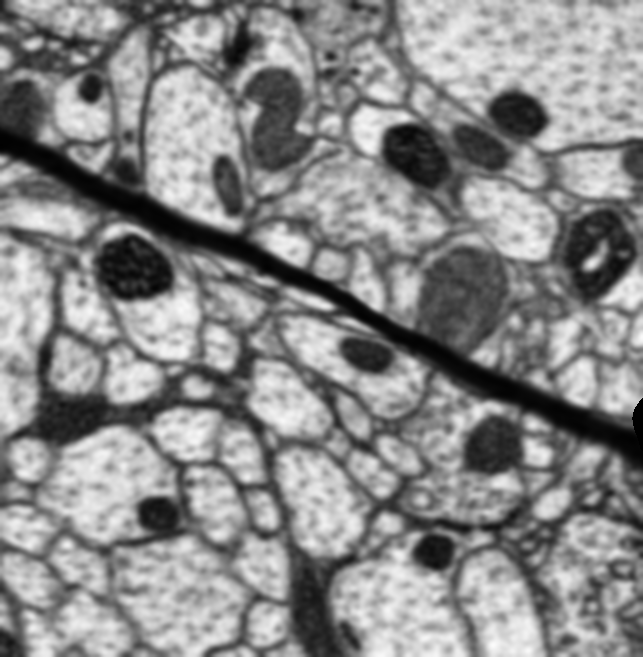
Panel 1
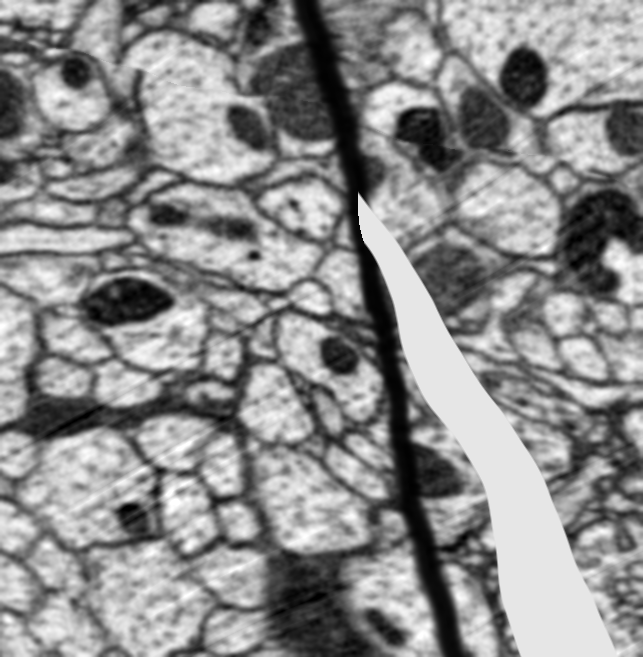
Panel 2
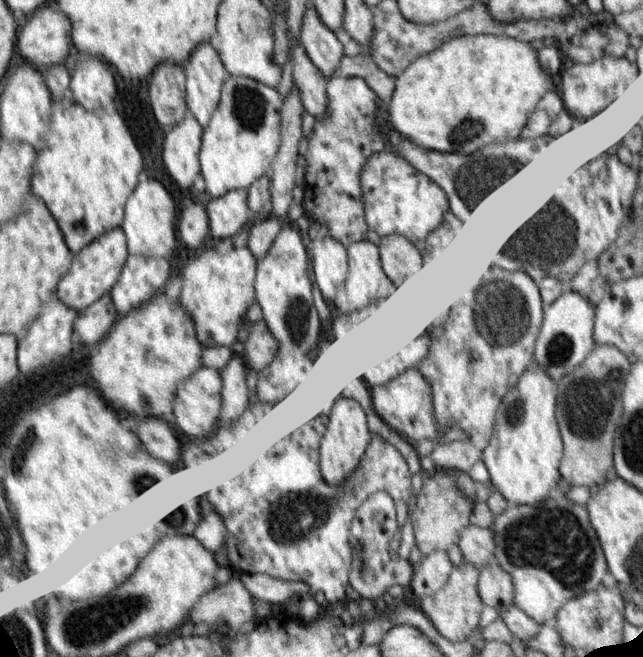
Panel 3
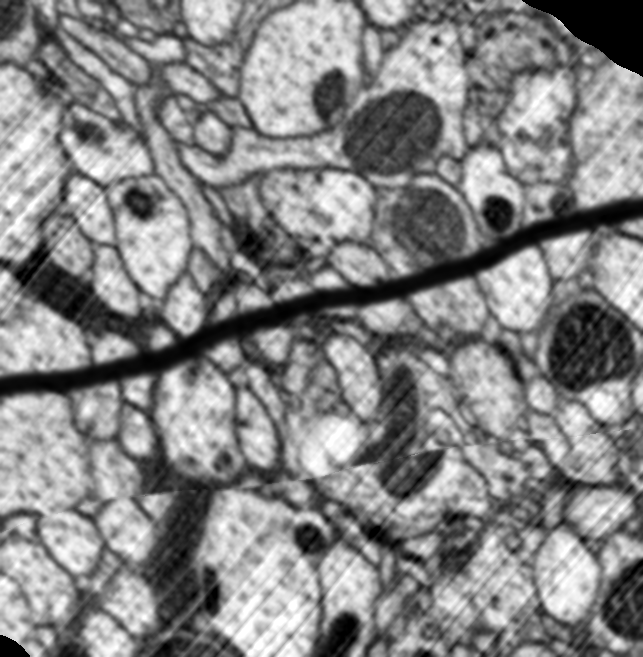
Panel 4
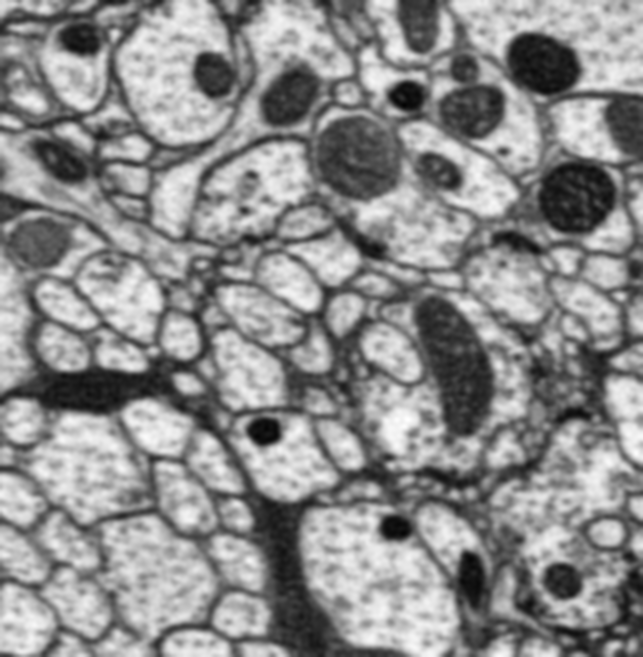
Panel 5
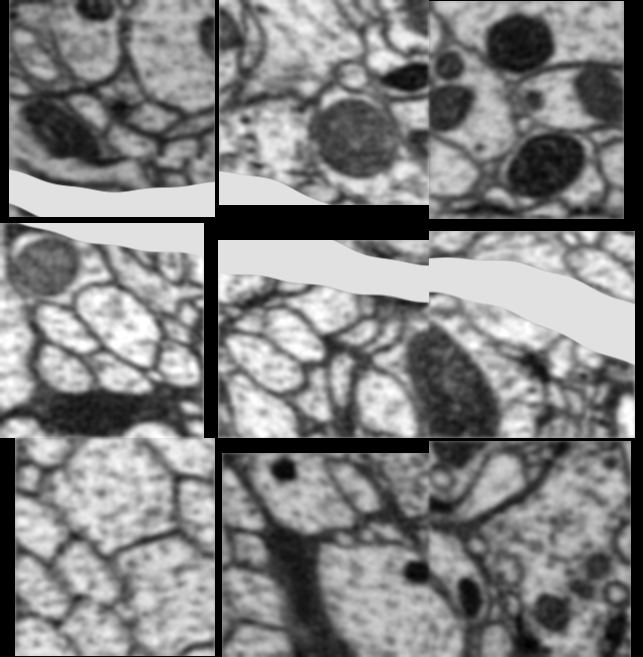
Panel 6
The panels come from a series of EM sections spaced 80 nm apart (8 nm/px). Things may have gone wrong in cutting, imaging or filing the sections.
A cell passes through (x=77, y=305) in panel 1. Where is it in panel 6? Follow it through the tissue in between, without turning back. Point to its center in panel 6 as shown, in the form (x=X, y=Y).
(x=58, y=326)

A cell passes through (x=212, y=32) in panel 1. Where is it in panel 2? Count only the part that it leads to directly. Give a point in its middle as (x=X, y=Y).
(x=212, y=18)

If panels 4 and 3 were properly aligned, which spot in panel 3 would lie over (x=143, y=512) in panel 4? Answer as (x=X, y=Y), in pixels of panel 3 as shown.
(x=17, y=356)

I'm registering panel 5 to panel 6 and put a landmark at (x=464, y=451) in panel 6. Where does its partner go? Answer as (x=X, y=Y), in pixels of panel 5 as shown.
(x=471, y=413)

